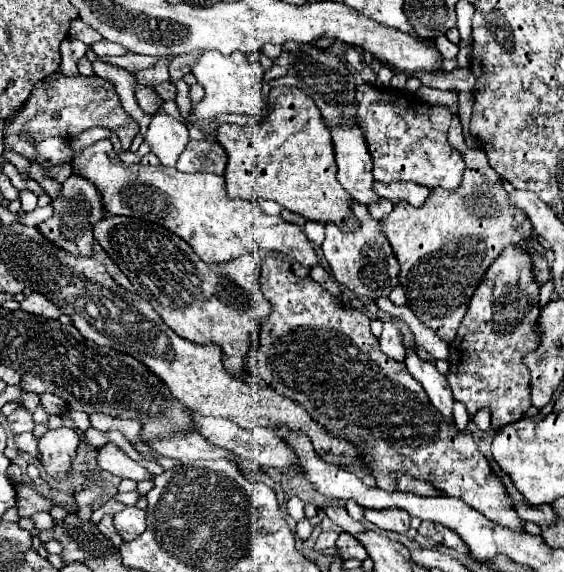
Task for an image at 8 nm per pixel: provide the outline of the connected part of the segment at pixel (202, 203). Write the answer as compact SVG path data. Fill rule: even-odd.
M99 140L83 150L75 150L71 160L73 174L87 178L103 196L103 208L109 214L153 220L181 236L203 262L229 262L253 250L275 250L291 256L303 266L317 264L315 250L305 232L285 222L281 216L269 216L247 200L231 200L225 194L225 180L217 174L181 174L167 166L125 164L113 152L111 140ZM269 226L275 232L269 238Z

